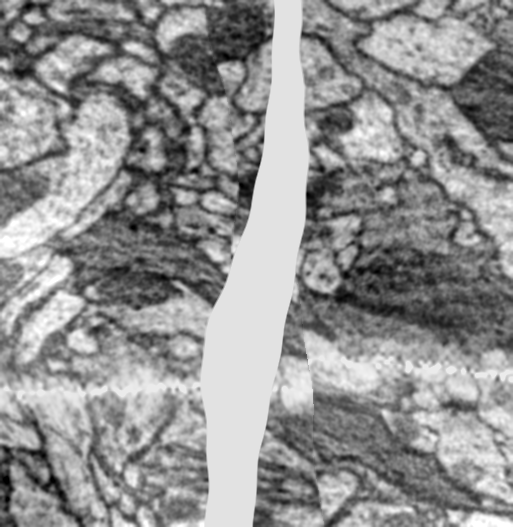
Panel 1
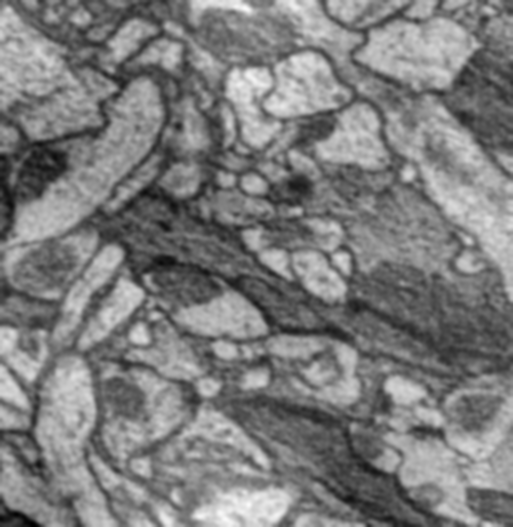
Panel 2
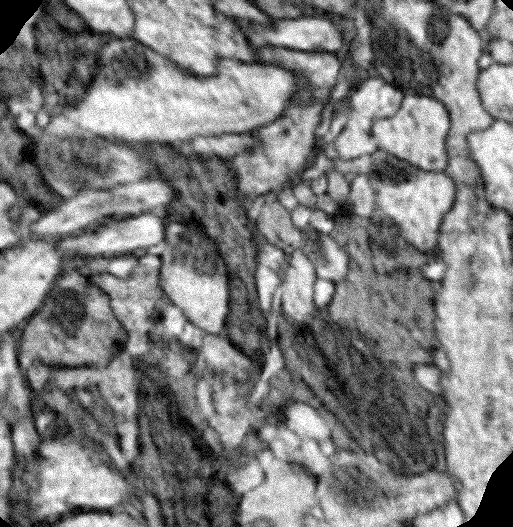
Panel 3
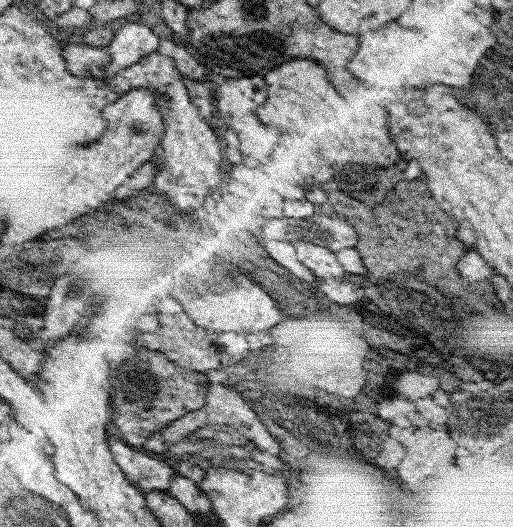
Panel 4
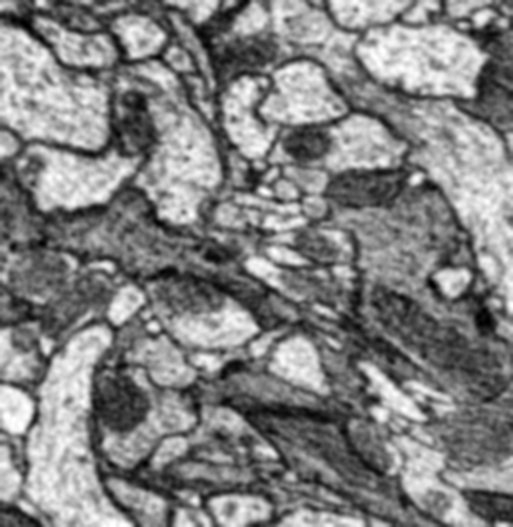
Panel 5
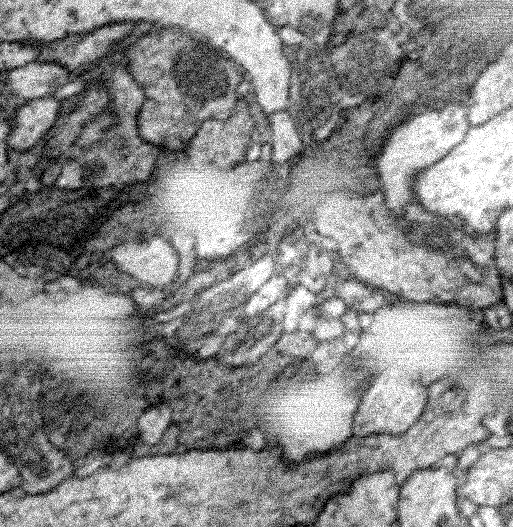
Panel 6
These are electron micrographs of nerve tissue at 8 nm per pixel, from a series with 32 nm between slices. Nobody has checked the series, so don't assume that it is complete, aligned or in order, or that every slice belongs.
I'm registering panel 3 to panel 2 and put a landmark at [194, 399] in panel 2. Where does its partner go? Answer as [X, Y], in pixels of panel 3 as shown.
[120, 346]

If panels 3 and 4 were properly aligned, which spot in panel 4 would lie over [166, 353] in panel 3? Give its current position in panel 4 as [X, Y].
[247, 364]

